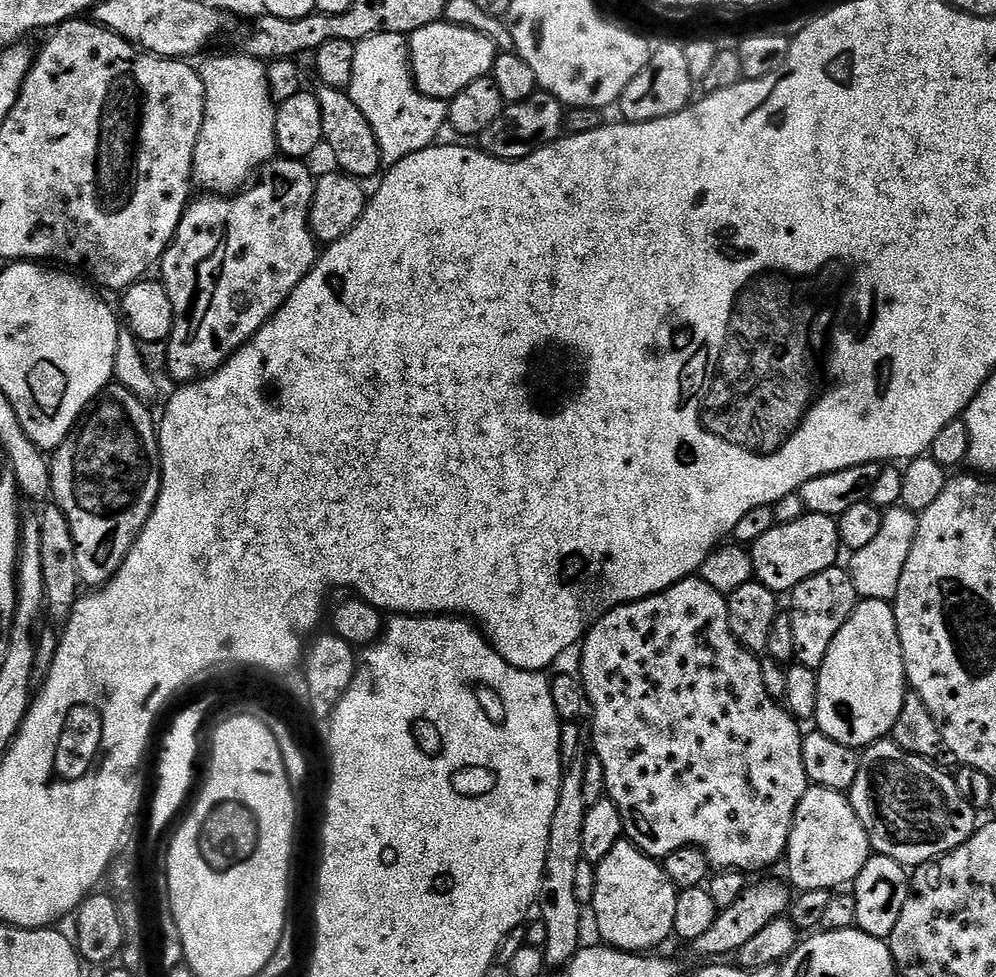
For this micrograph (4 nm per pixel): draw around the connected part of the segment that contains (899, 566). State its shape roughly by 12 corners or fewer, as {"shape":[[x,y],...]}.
{"shape":[[884,512],[882,530],[850,556],[860,600],[895,601],[917,513]]}

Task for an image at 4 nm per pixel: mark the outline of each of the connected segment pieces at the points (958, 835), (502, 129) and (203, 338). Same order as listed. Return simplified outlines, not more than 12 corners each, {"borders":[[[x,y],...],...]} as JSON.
{"borders":[[[890,738],[850,799],[873,853],[919,866],[976,833],[951,775]],[[543,90],[478,137],[499,160],[533,156],[561,139],[565,105]],[[276,158],[189,203],[158,264],[168,376],[220,369],[318,263]]]}

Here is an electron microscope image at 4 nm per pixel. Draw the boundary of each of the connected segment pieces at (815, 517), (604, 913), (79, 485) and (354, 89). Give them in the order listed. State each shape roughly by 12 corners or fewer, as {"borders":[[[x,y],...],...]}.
{"borders":[[[807,513],[750,545],[752,574],[777,594],[837,567],[836,520]],[[625,838],[596,865],[605,945],[637,954],[673,935],[678,889]],[[120,383],[50,456],[81,585],[103,588],[160,493],[158,424]],[[408,36],[355,41],[346,93],[384,162],[437,143],[448,105],[417,92]]]}

